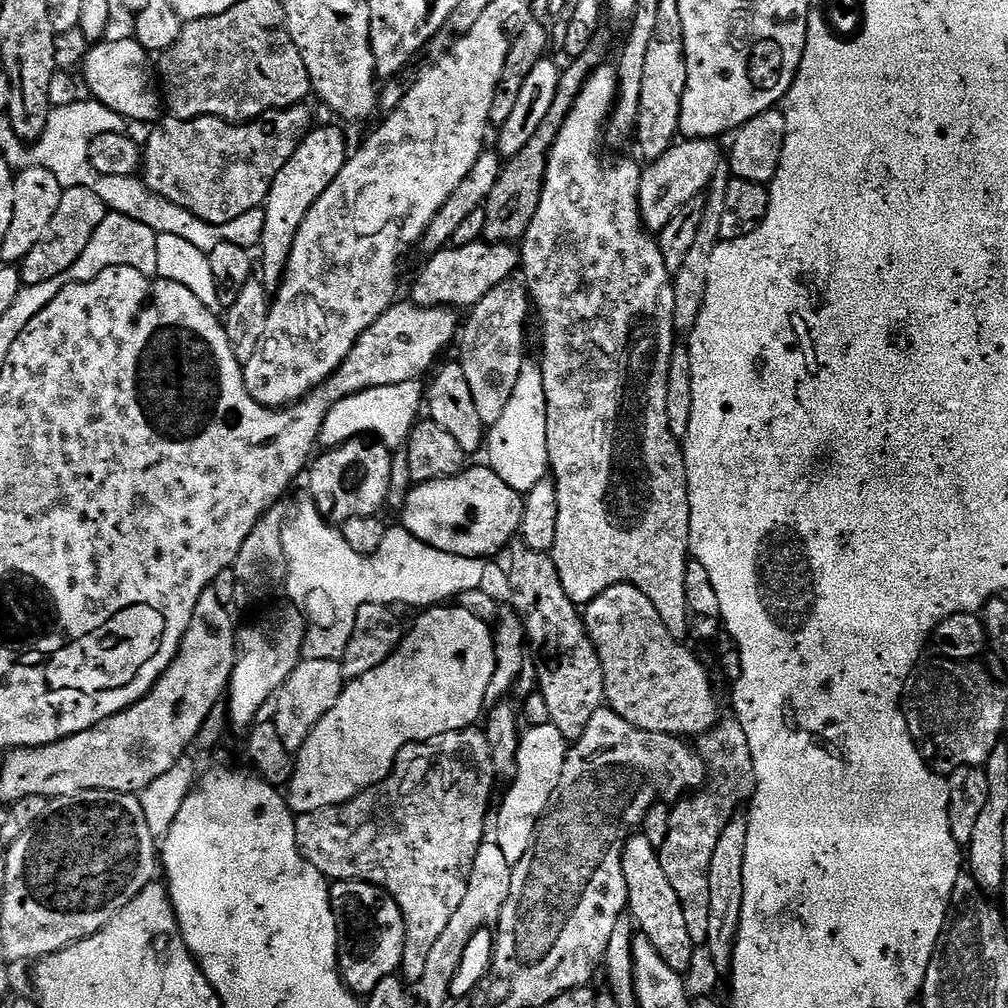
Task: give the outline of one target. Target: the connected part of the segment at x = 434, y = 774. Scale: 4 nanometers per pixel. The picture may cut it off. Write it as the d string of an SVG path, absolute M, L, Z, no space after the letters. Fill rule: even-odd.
M473 726L451 732L431 742L406 745L396 755L396 765L392 768L392 773L381 784L375 784L373 788L368 788L352 800L347 800L345 804L335 804L329 808L314 810L313 812L302 812L295 817L296 844L300 847L300 852L323 876L328 877L329 881L364 880L367 884L372 884L376 888L382 888L389 892L398 902L398 906L402 910L402 918L408 927L406 946L402 950L402 962L400 963L405 981L419 982L426 974L426 962L430 959L430 950L434 950L434 942L438 942L438 938L442 938L442 930L446 930L450 918L454 918L458 906L462 906L462 898L466 898L466 886L470 878L470 870L474 866L476 851L486 840L484 823L488 820L488 799L492 796L492 780L494 781L494 773L490 758L490 742L484 737L483 731L479 727Z

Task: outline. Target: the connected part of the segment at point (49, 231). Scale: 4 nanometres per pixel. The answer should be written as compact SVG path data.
M66 188L62 194L62 202L58 202L58 211L54 218L50 218L50 226L46 226L34 250L30 250L30 254L26 254L26 258L19 265L21 281L24 284L50 282L50 278L57 278L58 274L70 270L70 266L82 257L90 238L108 214L108 207L102 202L102 198L98 198L98 194L94 194L94 190Z

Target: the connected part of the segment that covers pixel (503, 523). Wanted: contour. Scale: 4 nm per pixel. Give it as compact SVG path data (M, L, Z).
M468 466L458 476L415 485L402 515L402 527L407 532L438 550L446 550L446 554L489 558L495 552L503 553L519 533L524 496L511 489L492 467Z

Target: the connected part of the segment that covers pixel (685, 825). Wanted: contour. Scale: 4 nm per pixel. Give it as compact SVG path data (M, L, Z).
M734 718L721 719L709 732L703 732L695 741L694 749L706 766L708 781L695 794L675 801L670 814L670 834L666 834L666 842L662 842L658 851L662 868L682 904L690 938L696 946L704 946L708 942L710 922L710 858L714 855L714 846L718 846L718 838L722 838L722 830L726 830L733 816L743 809L740 807L753 799L756 777L746 730L742 730Z

